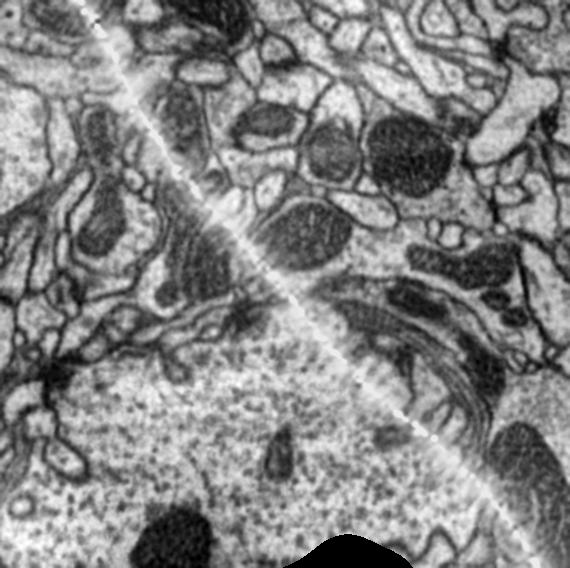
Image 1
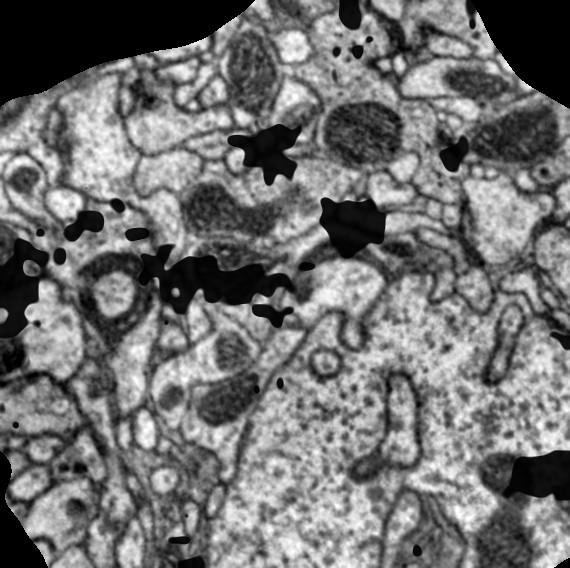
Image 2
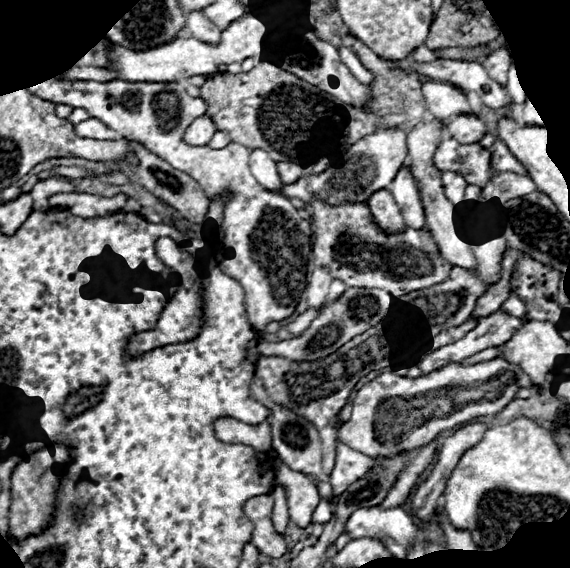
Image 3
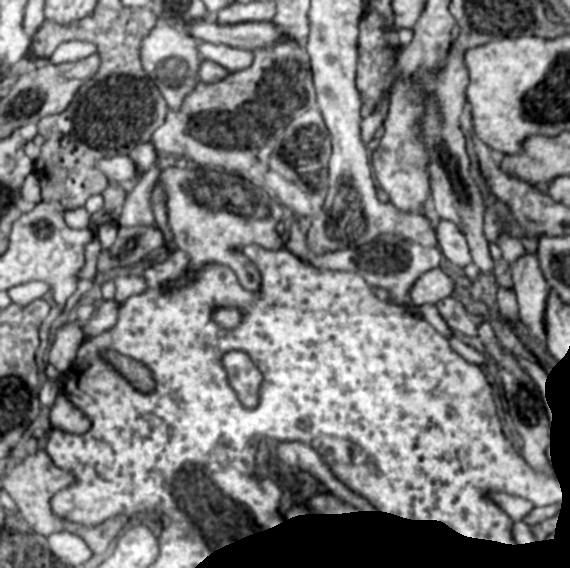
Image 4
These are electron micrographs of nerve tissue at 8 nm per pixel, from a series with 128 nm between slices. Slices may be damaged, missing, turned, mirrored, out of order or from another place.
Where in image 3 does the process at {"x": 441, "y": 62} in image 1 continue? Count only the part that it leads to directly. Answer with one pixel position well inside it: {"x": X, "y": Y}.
{"x": 470, "y": 76}

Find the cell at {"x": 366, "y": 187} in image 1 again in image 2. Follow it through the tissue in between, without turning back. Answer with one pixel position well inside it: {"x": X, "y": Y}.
{"x": 381, "y": 190}

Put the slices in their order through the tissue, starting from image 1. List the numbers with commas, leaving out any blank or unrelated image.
1, 3, 4, 2

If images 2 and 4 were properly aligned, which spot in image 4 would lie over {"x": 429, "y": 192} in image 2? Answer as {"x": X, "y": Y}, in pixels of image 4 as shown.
{"x": 91, "y": 198}

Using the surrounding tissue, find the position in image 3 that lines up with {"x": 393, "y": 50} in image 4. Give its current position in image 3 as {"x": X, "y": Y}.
{"x": 485, "y": 344}

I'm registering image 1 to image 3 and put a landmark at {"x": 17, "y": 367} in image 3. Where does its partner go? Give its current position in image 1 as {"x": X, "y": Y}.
{"x": 330, "y": 531}

